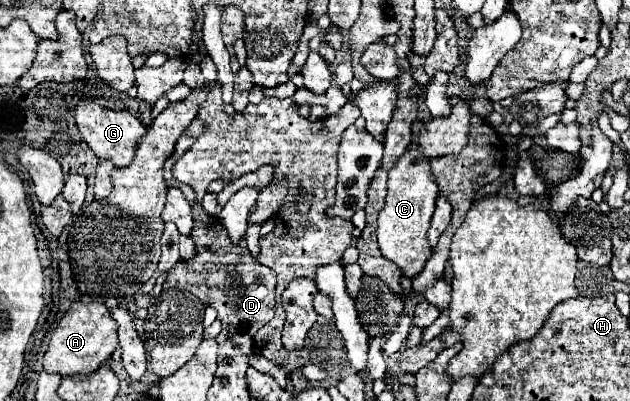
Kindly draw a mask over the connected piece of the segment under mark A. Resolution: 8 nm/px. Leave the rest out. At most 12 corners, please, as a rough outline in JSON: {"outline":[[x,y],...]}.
{"outline":[[74,302],[52,332],[44,370],[90,374],[118,346],[100,302]]}

